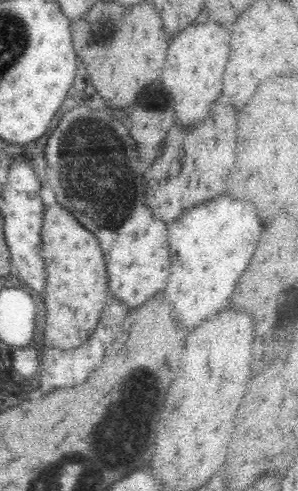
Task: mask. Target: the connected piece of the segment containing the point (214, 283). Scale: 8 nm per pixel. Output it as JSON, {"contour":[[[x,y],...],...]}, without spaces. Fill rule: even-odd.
{"contour":[[[227,194],[205,204],[185,210],[177,222],[169,224],[171,274],[167,284],[167,300],[173,304],[175,316],[185,322],[187,330],[197,322],[217,314],[229,304],[229,296],[251,262],[255,244],[261,234],[261,222],[253,204],[229,198]]]}

